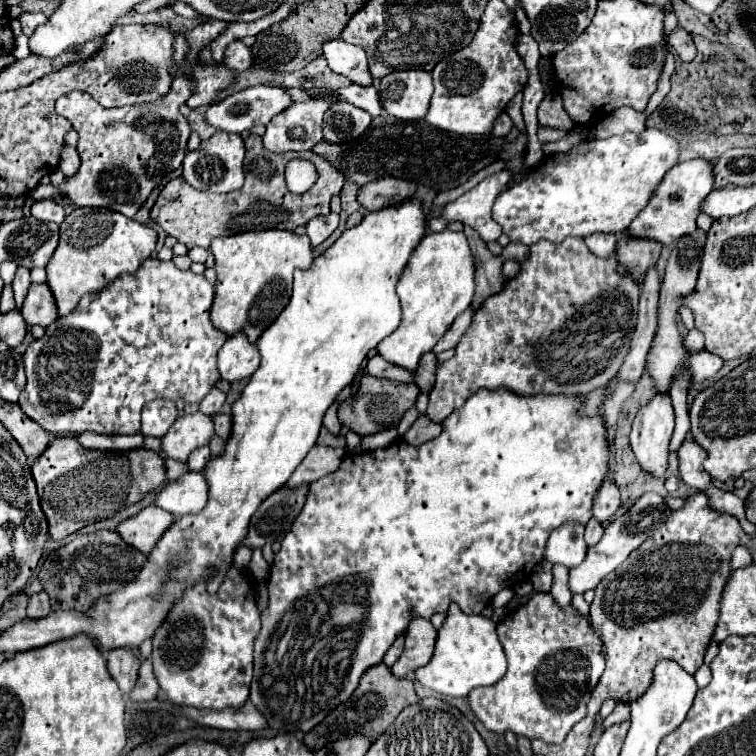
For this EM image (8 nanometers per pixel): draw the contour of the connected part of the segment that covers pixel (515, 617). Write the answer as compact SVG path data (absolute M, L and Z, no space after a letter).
M549 592L535 594L523 608L501 620L497 624L497 636L505 650L509 670L495 686L481 688L479 692L471 692L467 696L473 714L483 722L487 730L499 736L511 730L515 736L523 736L527 740L561 744L571 726L585 716L589 696L605 670L605 658L601 654L599 636L591 630L587 618L579 616L573 606L559 608Z

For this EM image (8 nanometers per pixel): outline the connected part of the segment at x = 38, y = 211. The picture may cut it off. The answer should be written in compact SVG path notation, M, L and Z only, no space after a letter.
M37 200L31 206L31 216L37 218L37 220L41 220L41 222L61 224L63 218L65 218L65 212L63 212L63 206L57 204L55 200Z

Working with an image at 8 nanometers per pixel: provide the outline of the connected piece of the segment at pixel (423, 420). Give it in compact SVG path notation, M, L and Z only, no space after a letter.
M419 416L413 426L407 430L407 434L403 436L411 446L421 446L423 442L435 438L439 432L443 430L443 424L435 424L431 422L427 416Z

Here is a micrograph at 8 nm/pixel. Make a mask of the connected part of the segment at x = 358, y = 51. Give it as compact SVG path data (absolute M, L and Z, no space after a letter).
M337 38L337 40L325 42L323 58L327 60L333 72L349 78L353 84L371 86L373 78L371 78L371 72L367 66L367 54L363 48L347 44L341 38Z

